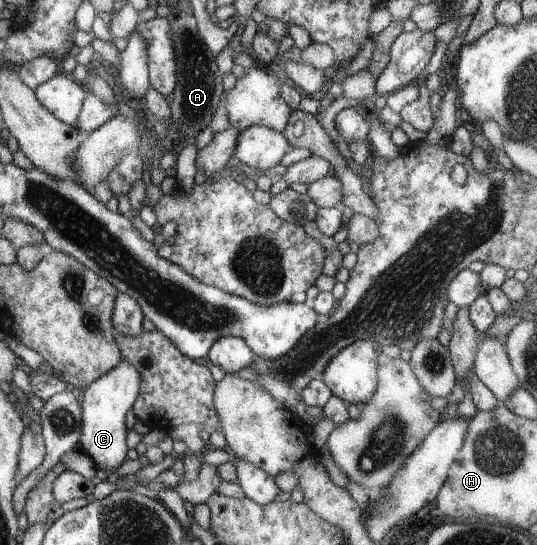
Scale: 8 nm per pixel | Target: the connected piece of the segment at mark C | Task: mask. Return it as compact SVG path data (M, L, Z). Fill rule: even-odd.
M124 359L99 381L88 386L82 396L82 427L78 448L92 458L101 477L113 472L126 460L126 412L135 405L142 390L142 376L135 364Z

